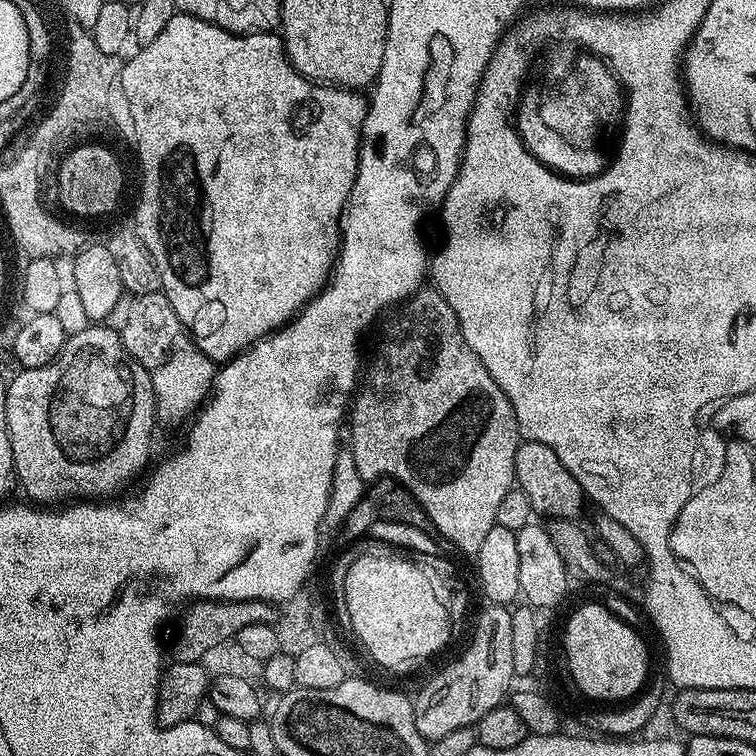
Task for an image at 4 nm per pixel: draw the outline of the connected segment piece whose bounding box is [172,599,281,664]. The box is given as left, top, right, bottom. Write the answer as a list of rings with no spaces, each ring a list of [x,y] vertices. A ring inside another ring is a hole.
[[[197,600],[183,609],[180,620],[180,633],[176,636],[176,645],[172,652],[182,664],[194,664],[203,661],[207,652],[215,650],[219,644],[235,641],[238,630],[255,624],[275,625],[281,609],[266,600]]]

